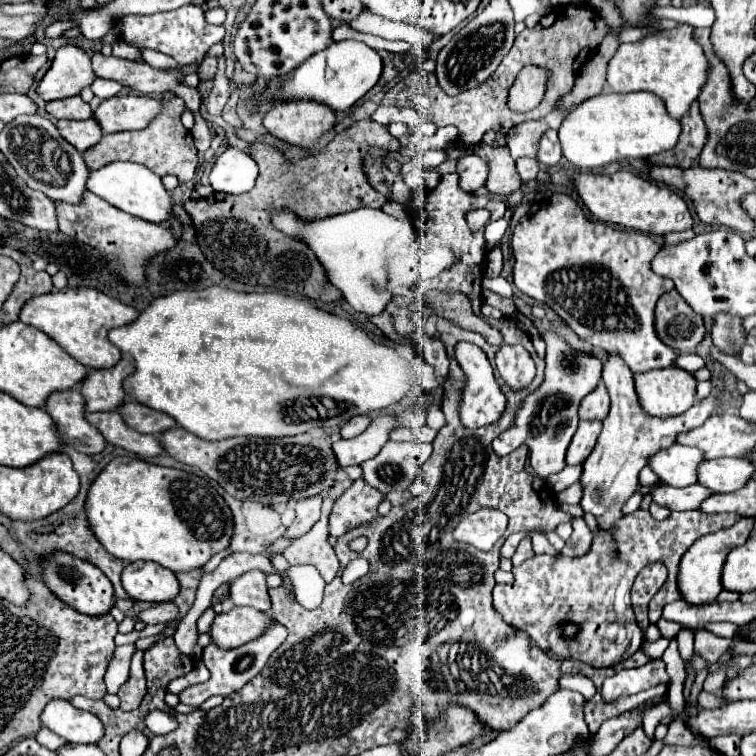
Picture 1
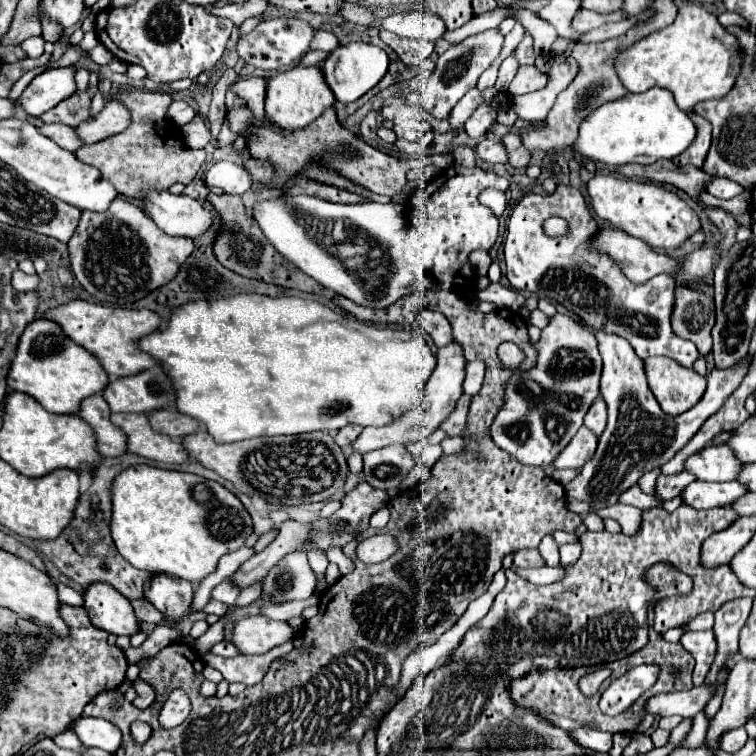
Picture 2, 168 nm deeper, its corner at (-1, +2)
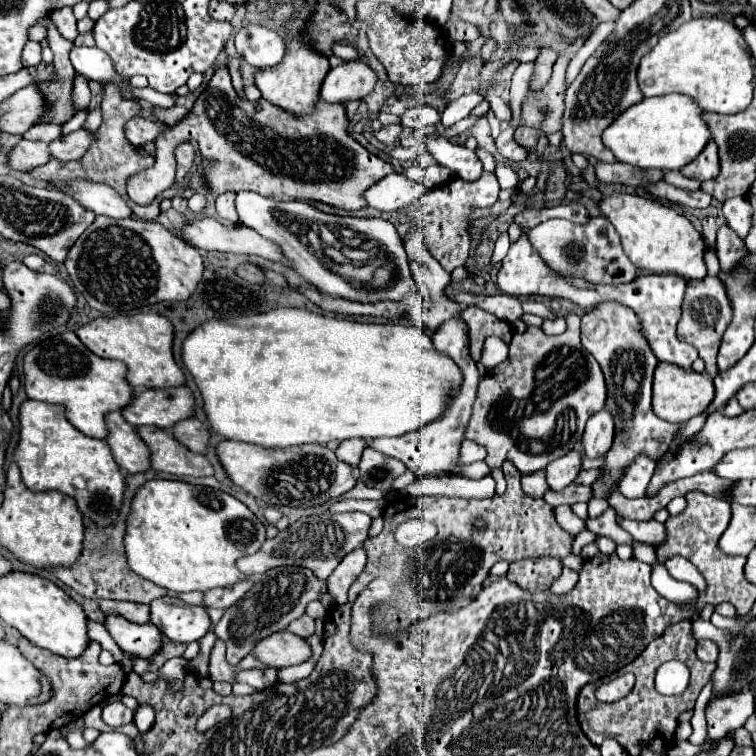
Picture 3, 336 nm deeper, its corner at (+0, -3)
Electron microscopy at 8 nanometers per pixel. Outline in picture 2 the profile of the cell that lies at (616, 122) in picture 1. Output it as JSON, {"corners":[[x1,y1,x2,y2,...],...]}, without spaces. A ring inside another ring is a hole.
{"corners":[[650,88,640,94,624,96,594,110,580,126,574,150,584,158,608,166,624,164,654,164,660,158,672,160,682,154,696,138,696,126,686,112,682,112,666,88]]}

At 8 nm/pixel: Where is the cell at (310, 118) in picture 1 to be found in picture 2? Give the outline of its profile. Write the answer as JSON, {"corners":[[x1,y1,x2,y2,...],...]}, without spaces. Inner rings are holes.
{"corners":[[294,66,286,72,278,72,270,78,266,78,266,114,268,118,278,124,280,128,304,128,308,126,312,120,316,120,320,116,320,112,324,112,328,106,334,104,334,94,328,88,322,68,320,66]]}

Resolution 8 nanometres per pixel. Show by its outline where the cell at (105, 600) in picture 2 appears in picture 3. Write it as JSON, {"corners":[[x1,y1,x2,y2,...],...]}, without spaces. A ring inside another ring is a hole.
{"corners":[[111,613,105,617,105,629,123,651,137,657,153,657,161,647,161,631,151,623,137,625]]}

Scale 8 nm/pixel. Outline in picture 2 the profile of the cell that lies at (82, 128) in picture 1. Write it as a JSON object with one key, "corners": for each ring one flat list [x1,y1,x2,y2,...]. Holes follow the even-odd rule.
{"corners":[[42,124,38,126,38,130,68,152,76,152,76,148,82,146,78,144,78,138,74,136,74,128,66,128,64,124]]}

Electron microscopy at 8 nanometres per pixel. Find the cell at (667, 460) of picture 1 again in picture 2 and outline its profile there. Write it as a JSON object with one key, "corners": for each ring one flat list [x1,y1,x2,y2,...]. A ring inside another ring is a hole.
{"corners":[[708,446,696,452,684,462,684,468,696,476,696,480,728,482,736,480,744,468,744,462,736,458,734,450,728,446]]}

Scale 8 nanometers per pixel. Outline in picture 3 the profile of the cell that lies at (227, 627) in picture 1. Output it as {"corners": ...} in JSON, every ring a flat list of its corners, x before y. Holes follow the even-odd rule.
{"corners":[[287,629,283,633,273,633,261,639,261,643,253,647,253,657,257,657,263,665,277,667,277,669,303,663,309,659,309,655,311,649,305,643,305,639,301,639,299,635]]}

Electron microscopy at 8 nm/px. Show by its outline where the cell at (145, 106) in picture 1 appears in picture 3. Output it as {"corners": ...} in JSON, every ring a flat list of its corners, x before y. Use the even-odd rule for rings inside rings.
{"corners":[[79,129,79,131,73,131,57,141,51,143,51,155,59,161,73,161,73,159,79,159,81,155,85,155,89,151,89,147,93,145,95,141,95,131,89,133,87,129]]}

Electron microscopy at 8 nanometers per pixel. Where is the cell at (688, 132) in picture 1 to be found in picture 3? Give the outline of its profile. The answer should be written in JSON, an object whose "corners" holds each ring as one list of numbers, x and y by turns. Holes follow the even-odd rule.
{"corners":[[711,139,709,145,705,145,705,149,697,155,697,161,691,161,689,165,685,165,685,169,681,169,681,173,685,177,697,179,697,181,713,179,719,173,719,157,717,157,715,141]]}

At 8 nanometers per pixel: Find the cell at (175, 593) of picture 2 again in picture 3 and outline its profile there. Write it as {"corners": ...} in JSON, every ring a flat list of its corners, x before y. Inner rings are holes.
{"corners":[[159,597,151,603,151,623,177,643,199,641,211,627,205,607,185,605,175,597,173,601]]}

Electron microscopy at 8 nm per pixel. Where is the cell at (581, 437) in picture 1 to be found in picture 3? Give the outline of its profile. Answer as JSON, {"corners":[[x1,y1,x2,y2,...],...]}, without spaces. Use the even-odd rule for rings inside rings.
{"corners":[[571,449,567,455,563,455,561,459,555,459,547,465,545,473,547,473,547,483,553,491,561,491,563,487,567,487,581,471,581,463,583,463,585,453,581,449]]}

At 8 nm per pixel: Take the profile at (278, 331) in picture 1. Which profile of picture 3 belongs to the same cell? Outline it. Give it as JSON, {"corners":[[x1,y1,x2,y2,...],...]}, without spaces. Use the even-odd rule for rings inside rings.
{"corners":[[291,307,237,319,209,319,185,337,181,359,201,391,211,429,225,439,261,447,293,447,351,437,367,441,417,431,443,415,447,395,461,383,459,367,435,351,431,337,421,327,355,323]]}

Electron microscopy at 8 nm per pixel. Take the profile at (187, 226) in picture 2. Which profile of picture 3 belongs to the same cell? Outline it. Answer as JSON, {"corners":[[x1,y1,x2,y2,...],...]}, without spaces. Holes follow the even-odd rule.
{"corners":[[199,215,197,219,181,225,181,239,197,249,261,255,265,259,279,261,285,267,289,267,277,245,263,239,257,231,245,225,227,227,209,215]]}

